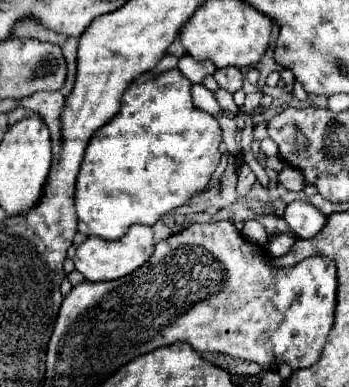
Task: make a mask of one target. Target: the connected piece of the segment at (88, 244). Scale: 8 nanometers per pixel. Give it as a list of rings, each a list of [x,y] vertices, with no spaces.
[[[134,224],[122,238],[118,240],[104,240],[104,238],[86,238],[74,256],[76,270],[84,274],[90,282],[104,282],[104,280],[118,280],[136,268],[140,268],[154,252],[154,232],[150,226]]]

